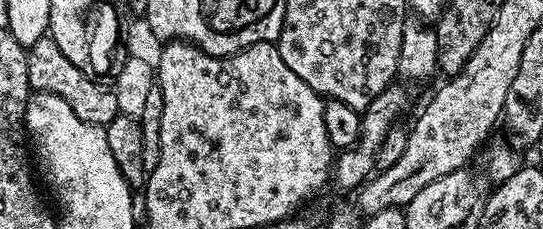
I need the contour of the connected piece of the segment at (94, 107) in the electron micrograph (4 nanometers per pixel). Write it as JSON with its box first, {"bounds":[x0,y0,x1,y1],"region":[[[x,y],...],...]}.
{"bounds":[26,36,121,128],"region":[[[45,36],[42,40],[38,40],[38,44],[27,47],[27,51],[26,76],[29,91],[62,96],[62,100],[66,100],[66,104],[70,104],[70,108],[74,108],[74,116],[78,116],[78,120],[86,120],[86,124],[106,128],[110,124],[110,120],[114,120],[114,116],[121,114],[115,89],[108,87],[107,90],[100,83],[103,81],[87,75],[81,68],[78,68],[58,48],[51,37]]]}

